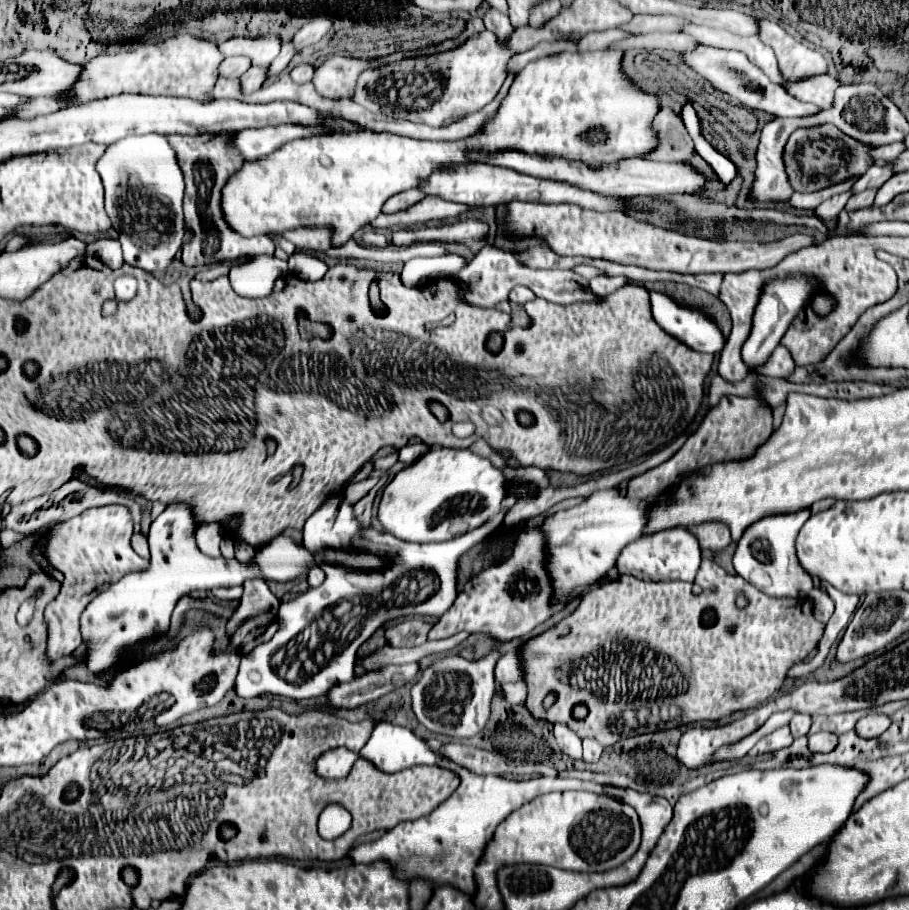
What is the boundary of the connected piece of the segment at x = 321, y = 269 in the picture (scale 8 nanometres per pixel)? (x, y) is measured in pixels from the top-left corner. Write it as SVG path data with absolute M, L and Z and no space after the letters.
M293 253L289 257L289 271L305 281L317 281L327 271L325 263L309 253Z

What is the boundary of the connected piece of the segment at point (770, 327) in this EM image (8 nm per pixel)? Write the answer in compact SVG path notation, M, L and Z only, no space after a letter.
M789 275L785 279L775 279L765 285L765 291L761 295L761 301L753 317L753 331L741 351L745 363L749 363L751 367L757 367L759 363L765 363L769 359L771 351L779 345L779 339L785 335L793 317L801 309L801 299L805 299L815 287L819 287L819 283L813 277L805 277L805 275Z

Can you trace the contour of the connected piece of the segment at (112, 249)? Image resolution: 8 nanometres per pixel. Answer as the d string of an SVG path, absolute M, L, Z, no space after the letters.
M101 239L95 243L88 243L86 245L86 256L101 259L111 269L119 269L123 265L121 247L119 247L119 241L115 241L115 239Z

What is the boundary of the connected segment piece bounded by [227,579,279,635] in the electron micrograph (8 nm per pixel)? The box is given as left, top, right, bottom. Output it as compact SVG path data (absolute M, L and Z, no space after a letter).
M263 579L247 581L243 587L245 587L245 593L243 593L235 613L227 621L227 635L233 635L237 631L237 627L241 623L245 623L247 619L253 619L261 613L275 615L279 609L279 599L269 591L269 587L267 587L267 583L263 583Z

